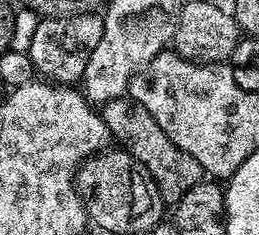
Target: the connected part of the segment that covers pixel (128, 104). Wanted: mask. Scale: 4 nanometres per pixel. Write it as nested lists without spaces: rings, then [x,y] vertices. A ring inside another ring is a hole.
[[[129,96],[117,98],[112,102],[105,103],[100,110],[104,124],[110,129],[111,139],[121,149],[126,150],[136,158],[151,174],[162,201],[166,204],[177,204],[184,200],[184,195],[192,188],[196,188],[198,182],[203,181],[204,172],[184,148],[176,148],[172,140],[168,140],[168,132],[152,120],[148,108],[144,108],[139,102],[135,102]]]

